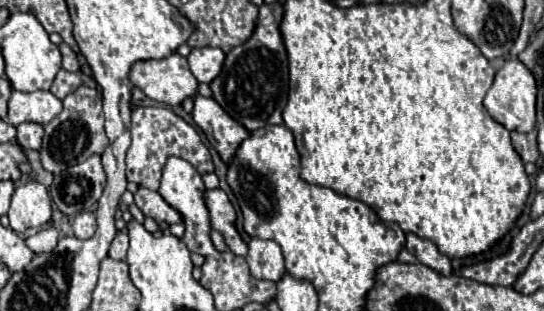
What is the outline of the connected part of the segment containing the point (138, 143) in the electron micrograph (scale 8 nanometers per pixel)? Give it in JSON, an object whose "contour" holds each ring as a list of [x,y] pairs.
{"contour":[[[131,103],[131,145],[127,151],[127,181],[135,181],[139,187],[147,187],[151,191],[159,189],[161,171],[165,167],[165,159],[181,157],[189,161],[201,175],[213,173],[213,159],[209,149],[201,141],[201,135],[193,125],[189,125],[183,117],[173,113],[167,107],[139,107]]]}

